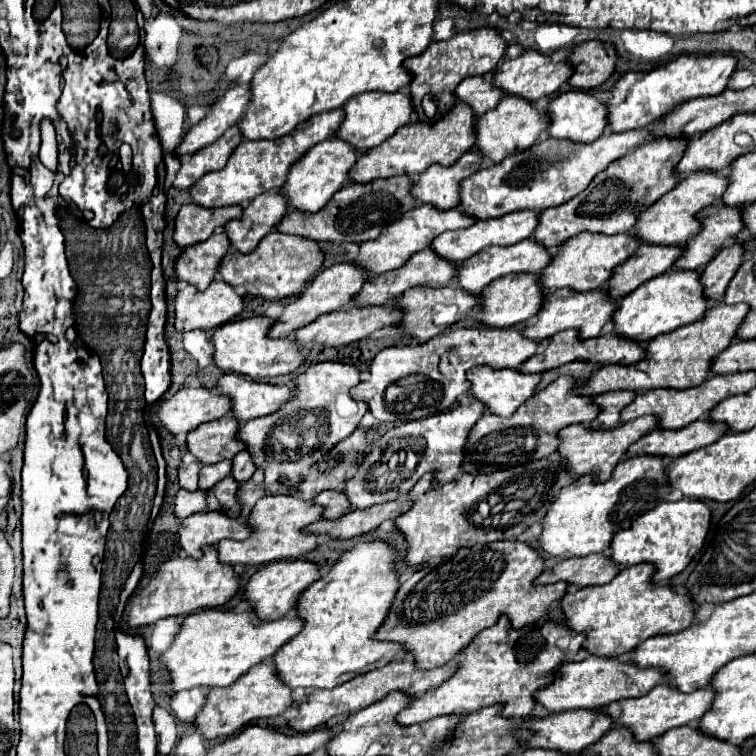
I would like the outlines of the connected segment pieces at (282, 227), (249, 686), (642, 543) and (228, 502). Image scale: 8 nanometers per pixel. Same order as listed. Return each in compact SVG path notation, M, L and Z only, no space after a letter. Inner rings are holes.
M389 177L365 185L343 185L321 211L313 215L301 215L301 211L287 211L275 229L279 233L329 243L361 243L365 239L375 239L375 235L381 233L383 223L397 221L407 209L413 209L417 205L413 203L413 199L409 199L409 195L405 195L405 187L409 187L409 177Z
M259 663L257 667L251 667L237 683L229 687L215 687L207 693L205 705L195 715L193 725L201 731L205 739L219 739L219 737L231 737L239 733L243 727L249 725L253 719L263 717L277 717L285 713L293 705L291 701L291 689L283 683L277 683L277 675L273 675L273 663Z
M681 499L675 503L661 503L645 515L637 517L629 529L619 531L613 537L609 557L617 567L651 563L655 567L651 583L663 583L673 575L681 573L691 563L691 559L701 551L705 535L709 531L709 521L711 509L703 501Z
M225 477L221 483L211 487L207 491L205 511L221 511L229 517L239 517L239 507L237 507L237 499L235 499L237 487L239 487L239 483L233 483L233 479L229 479L229 477Z

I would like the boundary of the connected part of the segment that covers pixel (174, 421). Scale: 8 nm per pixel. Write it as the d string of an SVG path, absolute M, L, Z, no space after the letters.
M183 387L171 399L157 405L155 417L159 425L171 435L185 435L201 423L215 421L229 413L229 401L221 399L215 389Z

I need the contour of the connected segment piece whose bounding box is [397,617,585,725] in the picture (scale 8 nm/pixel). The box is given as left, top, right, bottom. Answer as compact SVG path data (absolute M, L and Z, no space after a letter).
M505 617L497 625L481 631L455 659L457 671L443 681L439 687L411 699L411 703L397 715L399 725L415 725L441 715L467 715L491 705L503 705L503 717L525 717L531 715L533 691L553 681L553 671L567 661L567 653L559 649L559 641L565 639L571 655L575 655L585 635L565 629L561 623L543 623L541 627L525 627L513 631Z

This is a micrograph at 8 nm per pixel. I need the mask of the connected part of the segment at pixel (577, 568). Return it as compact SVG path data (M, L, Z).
M587 555L577 559L565 559L555 563L549 571L543 571L535 583L557 583L565 581L569 585L577 587L589 587L589 585L605 585L617 575L617 567L609 563L607 555Z

